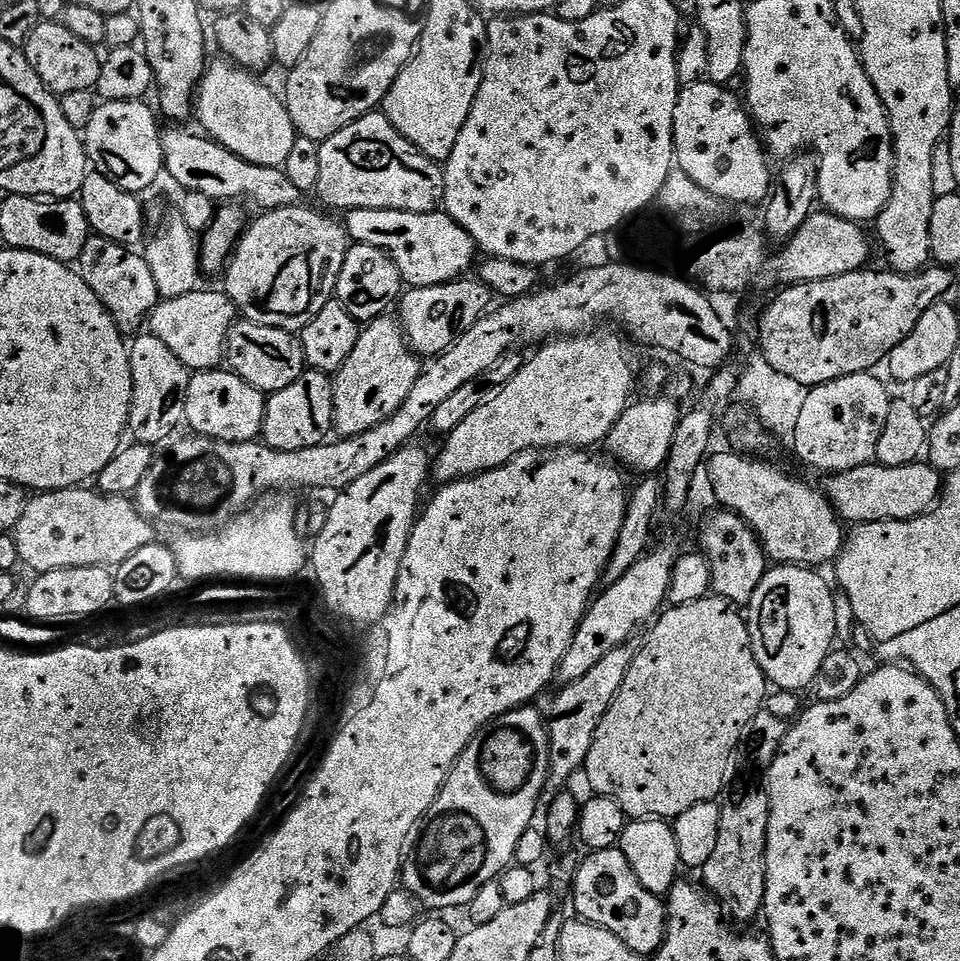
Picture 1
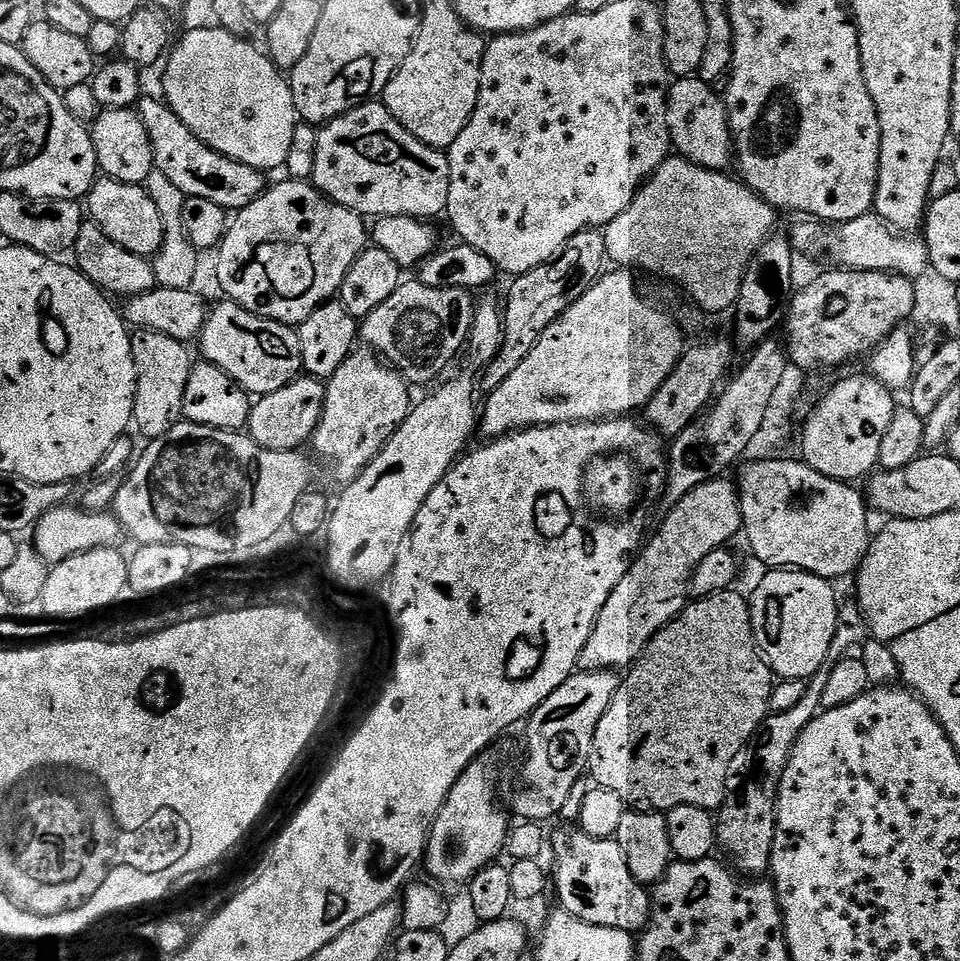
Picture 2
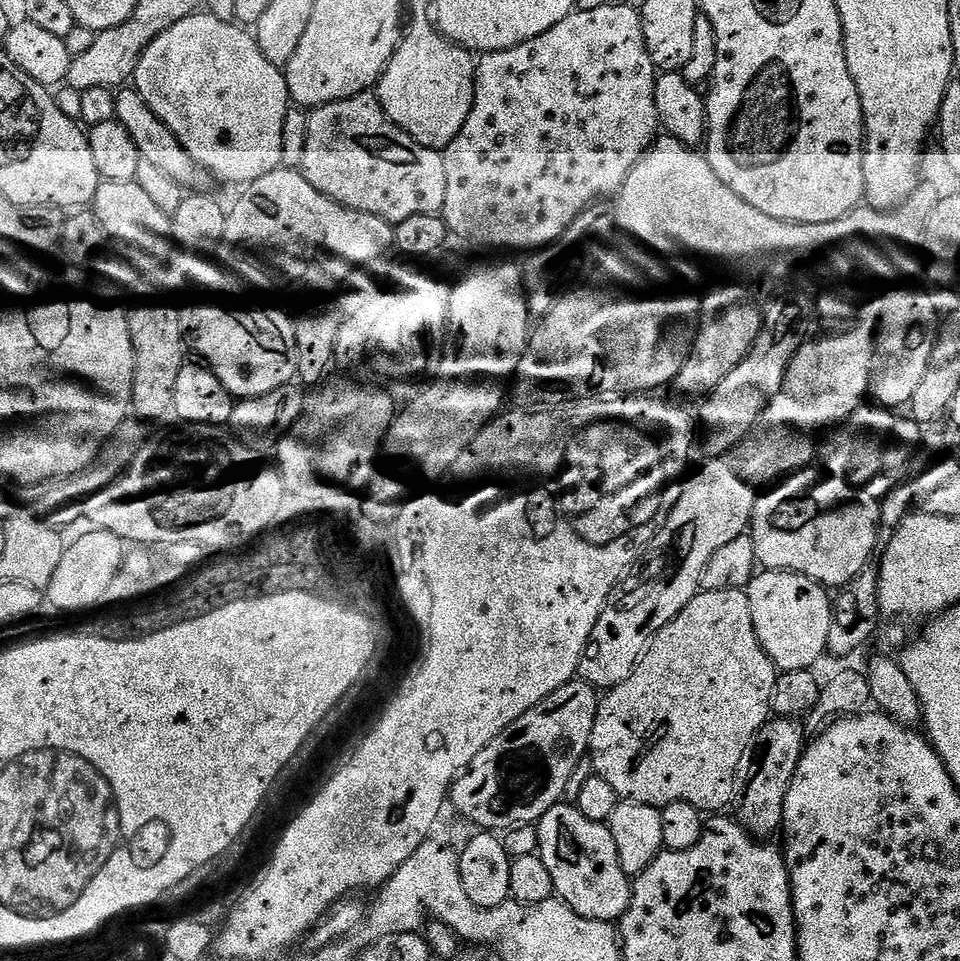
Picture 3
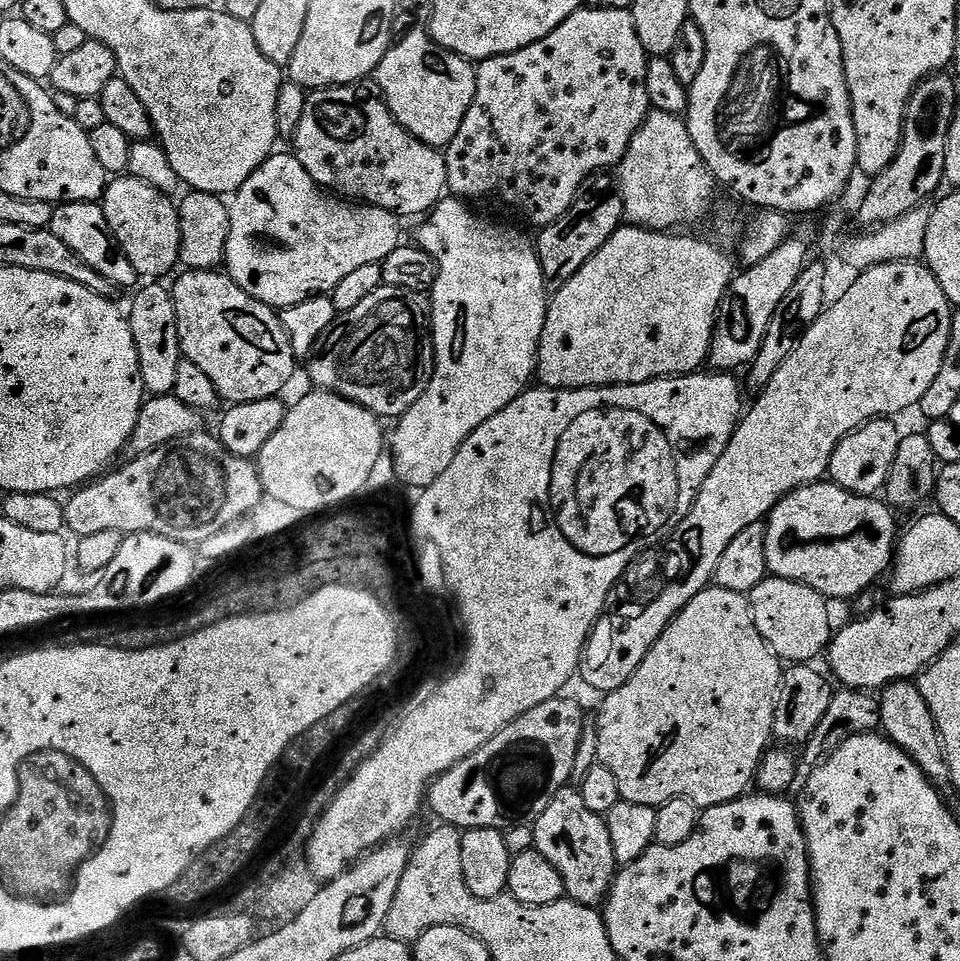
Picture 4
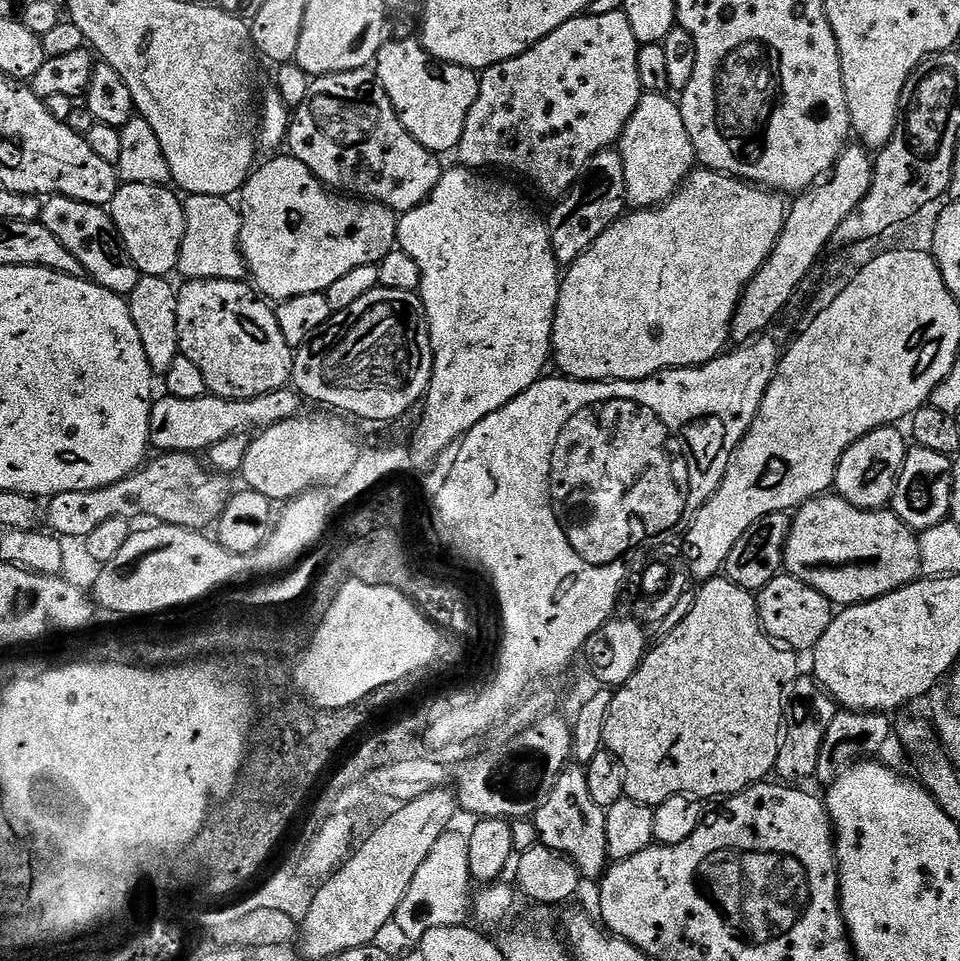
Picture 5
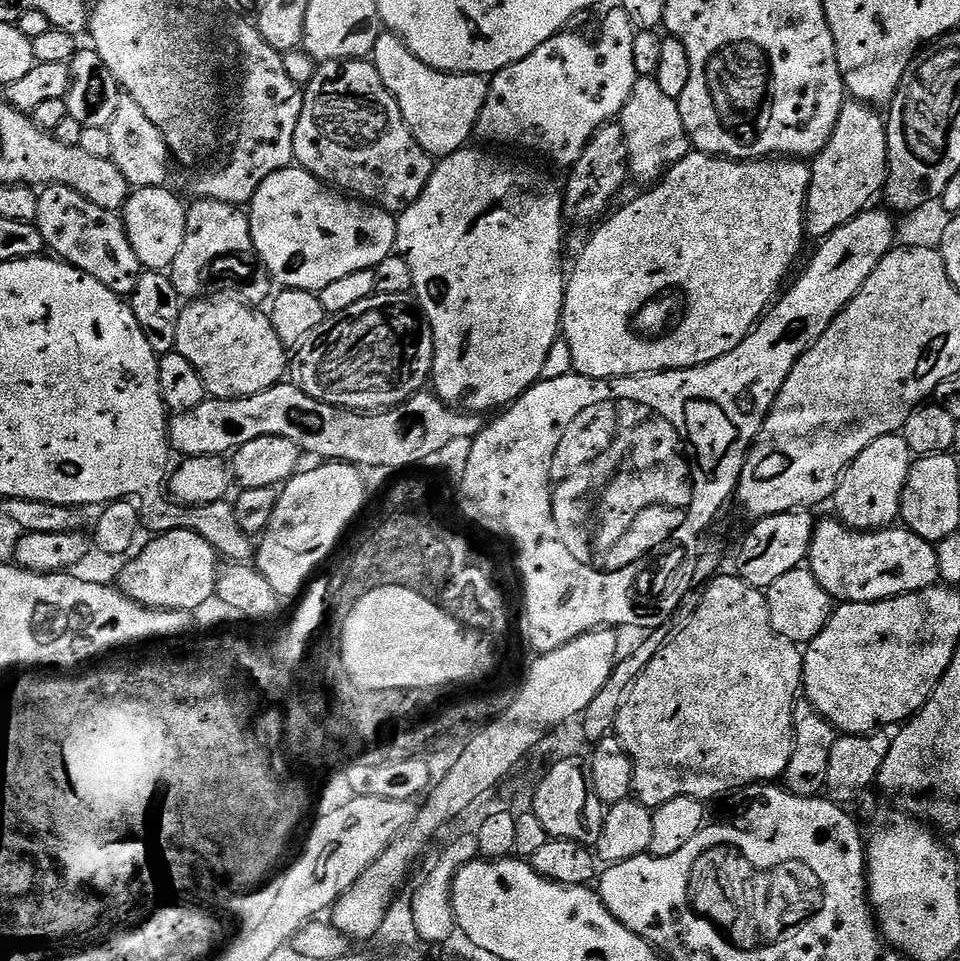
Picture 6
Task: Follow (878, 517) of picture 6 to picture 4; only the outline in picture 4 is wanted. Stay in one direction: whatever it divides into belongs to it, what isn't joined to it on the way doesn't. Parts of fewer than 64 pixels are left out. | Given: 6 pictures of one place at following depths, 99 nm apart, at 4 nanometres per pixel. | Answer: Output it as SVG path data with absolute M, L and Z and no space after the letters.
M877 418L842 438L830 458L828 476L831 483L862 496L875 497L883 493L888 482L890 466L894 466L894 454L898 454L902 435L901 429L896 429L896 423L892 418Z

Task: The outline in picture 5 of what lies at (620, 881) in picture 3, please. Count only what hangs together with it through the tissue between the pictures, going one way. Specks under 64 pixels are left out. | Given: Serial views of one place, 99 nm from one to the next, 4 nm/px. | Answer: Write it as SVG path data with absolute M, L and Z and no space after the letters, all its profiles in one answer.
M569 766L562 774L558 774L554 786L548 791L546 802L542 802L535 814L540 843L550 850L564 853L576 865L581 877L603 877L610 864L604 813L605 809L600 808L590 795L587 771L580 766Z

